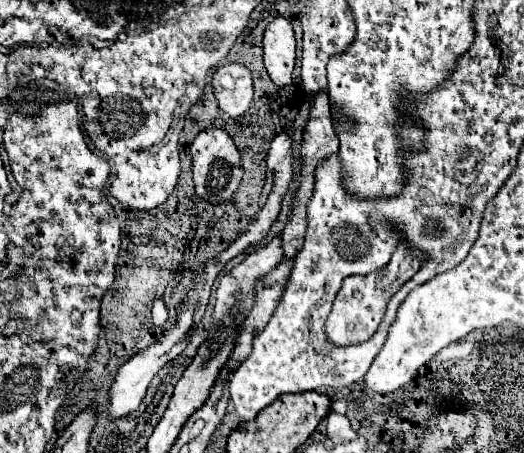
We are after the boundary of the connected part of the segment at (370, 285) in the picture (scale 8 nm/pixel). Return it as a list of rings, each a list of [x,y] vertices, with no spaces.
[[[398,247],[396,253],[392,255],[390,263],[384,269],[374,271],[370,275],[346,277],[342,283],[342,289],[338,291],[338,295],[334,299],[332,313],[326,319],[328,341],[336,347],[348,347],[348,345],[368,341],[378,331],[378,327],[386,315],[388,301],[408,279],[412,279],[412,275],[420,269],[420,263],[422,263],[422,255],[418,251],[412,253],[412,249]]]

